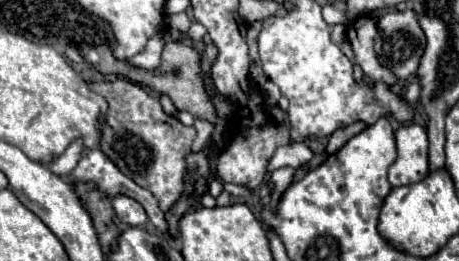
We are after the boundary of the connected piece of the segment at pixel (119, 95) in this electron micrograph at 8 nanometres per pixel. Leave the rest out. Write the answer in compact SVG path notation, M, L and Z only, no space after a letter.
M127 79L91 83L89 87L103 95L109 103L107 123L101 131L103 153L121 169L121 173L125 173L143 189L151 191L157 197L161 211L167 213L179 201L185 187L185 157L191 153L191 145L197 135L195 127L185 127L175 117L165 115L159 99L151 97L139 85Z

